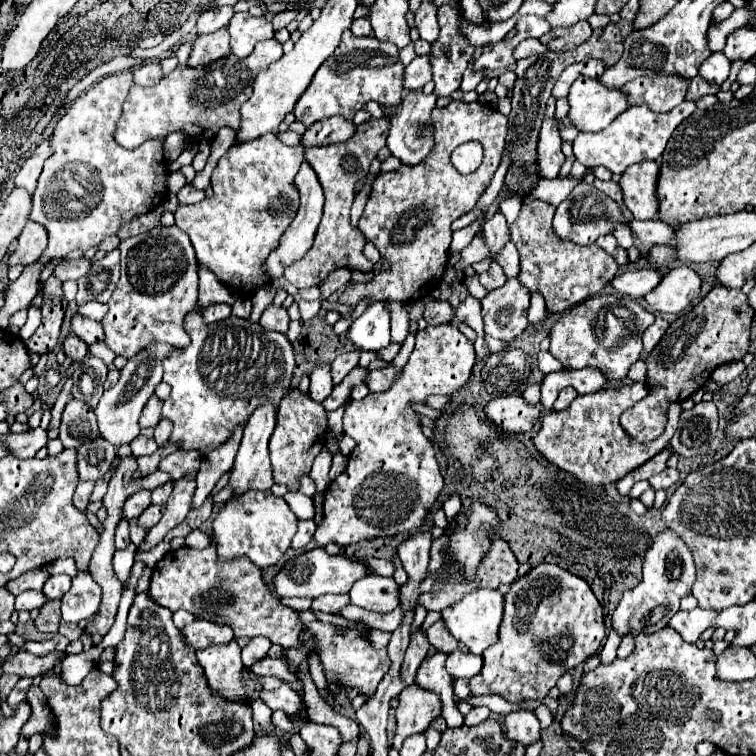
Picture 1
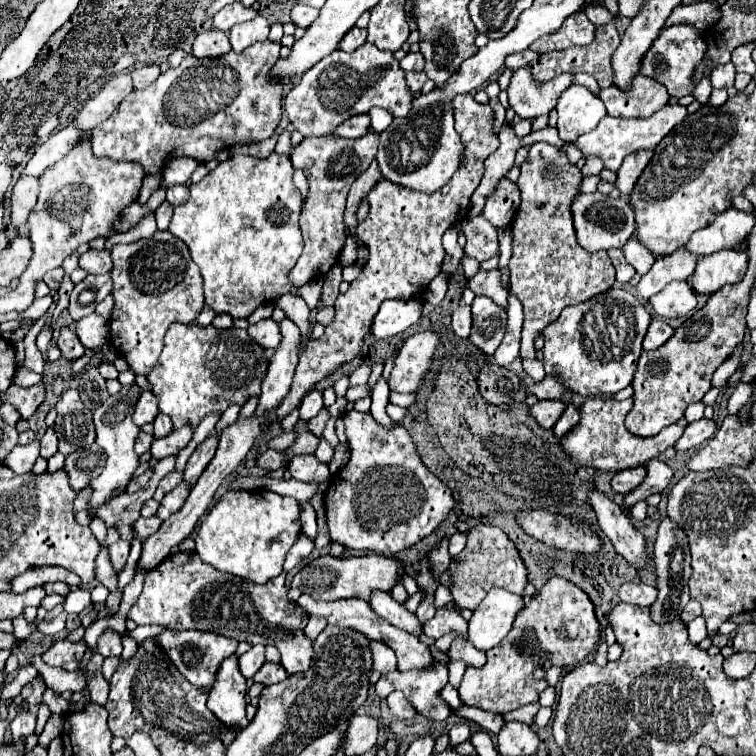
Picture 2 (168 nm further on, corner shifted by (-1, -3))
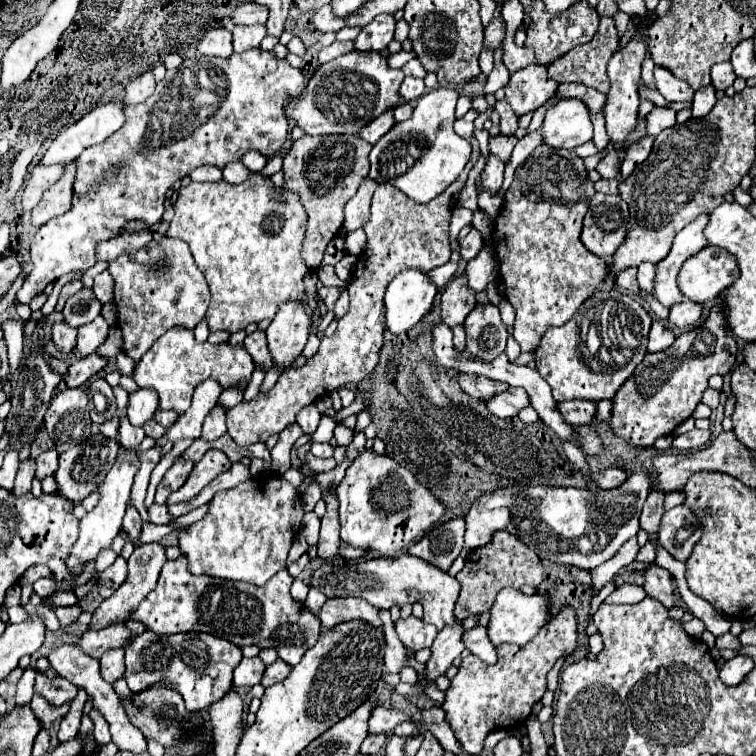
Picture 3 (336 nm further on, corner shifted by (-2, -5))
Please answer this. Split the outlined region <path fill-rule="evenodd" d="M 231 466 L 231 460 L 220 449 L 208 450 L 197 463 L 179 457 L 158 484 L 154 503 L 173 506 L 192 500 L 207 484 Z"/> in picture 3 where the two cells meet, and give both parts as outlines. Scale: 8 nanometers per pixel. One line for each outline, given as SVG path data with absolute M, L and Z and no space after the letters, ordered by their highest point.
M220 449L208 450L204 457L195 463L186 483L170 494L166 505L173 506L173 504L192 500L207 484L210 484L222 472L229 470L231 466L232 462L228 459L225 452Z
M179 457L176 463L173 464L168 472L164 474L164 478L158 487L156 488L156 495L154 497L154 503L162 505L166 504L170 494L182 487L186 480L190 477L192 469L194 469L195 462L187 458Z

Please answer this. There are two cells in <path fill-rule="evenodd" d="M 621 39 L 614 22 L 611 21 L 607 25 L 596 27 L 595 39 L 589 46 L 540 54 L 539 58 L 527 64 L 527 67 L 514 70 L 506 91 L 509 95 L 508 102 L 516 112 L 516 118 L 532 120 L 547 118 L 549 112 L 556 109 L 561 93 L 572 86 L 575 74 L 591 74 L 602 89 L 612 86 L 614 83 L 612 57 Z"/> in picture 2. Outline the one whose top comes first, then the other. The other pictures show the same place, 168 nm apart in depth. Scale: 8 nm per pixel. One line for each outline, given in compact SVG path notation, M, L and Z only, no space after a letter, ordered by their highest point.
M613 21L607 25L596 27L595 39L589 46L571 47L566 50L548 52L540 54L532 63L527 64L527 70L533 75L538 83L549 83L555 76L562 73L586 73L597 79L597 83L601 85L602 89L612 86L614 83L614 70L612 65L612 57L619 47L621 37Z
M527 67L513 71L511 83L507 88L509 104L516 118L547 118L549 112L556 109L557 101L565 89L572 86L574 74L562 73L549 83L538 83L533 79Z

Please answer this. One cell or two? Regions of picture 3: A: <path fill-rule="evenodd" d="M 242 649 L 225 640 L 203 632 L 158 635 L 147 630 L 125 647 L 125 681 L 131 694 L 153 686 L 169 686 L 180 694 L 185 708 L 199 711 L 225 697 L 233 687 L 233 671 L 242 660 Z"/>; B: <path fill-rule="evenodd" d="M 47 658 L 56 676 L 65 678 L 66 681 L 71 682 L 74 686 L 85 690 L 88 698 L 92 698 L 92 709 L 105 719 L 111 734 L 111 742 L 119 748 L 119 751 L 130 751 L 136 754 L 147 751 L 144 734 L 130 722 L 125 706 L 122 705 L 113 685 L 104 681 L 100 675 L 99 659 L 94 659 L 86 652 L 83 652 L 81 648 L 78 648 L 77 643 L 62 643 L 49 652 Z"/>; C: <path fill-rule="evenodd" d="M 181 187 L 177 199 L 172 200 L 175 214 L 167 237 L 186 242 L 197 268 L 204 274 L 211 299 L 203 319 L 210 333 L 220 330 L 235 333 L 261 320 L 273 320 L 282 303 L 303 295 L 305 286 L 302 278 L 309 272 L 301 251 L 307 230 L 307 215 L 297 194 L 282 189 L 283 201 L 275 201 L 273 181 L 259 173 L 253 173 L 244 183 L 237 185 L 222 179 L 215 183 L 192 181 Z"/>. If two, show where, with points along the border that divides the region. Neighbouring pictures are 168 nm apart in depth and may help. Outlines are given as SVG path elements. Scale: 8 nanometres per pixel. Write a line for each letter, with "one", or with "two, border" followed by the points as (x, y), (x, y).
A: one
B: one
C: one

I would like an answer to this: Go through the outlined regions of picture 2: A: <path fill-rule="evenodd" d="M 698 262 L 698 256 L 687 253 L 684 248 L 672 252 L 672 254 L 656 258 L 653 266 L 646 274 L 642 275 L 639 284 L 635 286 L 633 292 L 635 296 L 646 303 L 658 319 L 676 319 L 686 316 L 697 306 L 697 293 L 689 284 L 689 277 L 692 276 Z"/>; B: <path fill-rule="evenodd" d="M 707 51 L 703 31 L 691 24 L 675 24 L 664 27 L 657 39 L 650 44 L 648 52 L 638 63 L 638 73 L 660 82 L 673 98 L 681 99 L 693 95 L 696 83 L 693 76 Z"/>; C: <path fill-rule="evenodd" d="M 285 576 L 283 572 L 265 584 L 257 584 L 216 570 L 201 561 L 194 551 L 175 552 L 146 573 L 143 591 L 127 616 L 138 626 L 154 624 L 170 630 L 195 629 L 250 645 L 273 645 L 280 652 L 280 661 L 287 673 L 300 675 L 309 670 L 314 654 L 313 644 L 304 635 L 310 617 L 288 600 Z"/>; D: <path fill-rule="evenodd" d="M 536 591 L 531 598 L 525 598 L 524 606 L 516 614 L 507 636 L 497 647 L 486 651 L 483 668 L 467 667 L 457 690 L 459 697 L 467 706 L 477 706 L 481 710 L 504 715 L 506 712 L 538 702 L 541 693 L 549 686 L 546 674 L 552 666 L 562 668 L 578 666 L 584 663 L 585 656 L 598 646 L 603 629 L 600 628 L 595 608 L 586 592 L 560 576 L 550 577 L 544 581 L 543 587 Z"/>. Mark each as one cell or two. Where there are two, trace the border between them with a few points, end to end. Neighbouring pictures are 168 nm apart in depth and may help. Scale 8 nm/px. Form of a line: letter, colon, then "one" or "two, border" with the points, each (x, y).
A: two, border (687, 280), (678, 279), (667, 283), (646, 303)
B: one
C: one
D: one

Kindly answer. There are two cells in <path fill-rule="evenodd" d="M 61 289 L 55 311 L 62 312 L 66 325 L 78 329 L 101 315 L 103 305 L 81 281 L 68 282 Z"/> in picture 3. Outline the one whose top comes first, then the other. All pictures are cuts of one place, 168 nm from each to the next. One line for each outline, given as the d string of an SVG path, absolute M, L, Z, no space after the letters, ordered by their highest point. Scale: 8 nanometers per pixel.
M81 281L68 282L65 286L62 286L55 311L61 312L61 310L64 309L66 301L69 298L74 297L74 294L78 293L80 290L82 290L82 288L85 287Z
M82 288L66 301L61 312L66 325L78 329L101 315L102 306L92 289Z

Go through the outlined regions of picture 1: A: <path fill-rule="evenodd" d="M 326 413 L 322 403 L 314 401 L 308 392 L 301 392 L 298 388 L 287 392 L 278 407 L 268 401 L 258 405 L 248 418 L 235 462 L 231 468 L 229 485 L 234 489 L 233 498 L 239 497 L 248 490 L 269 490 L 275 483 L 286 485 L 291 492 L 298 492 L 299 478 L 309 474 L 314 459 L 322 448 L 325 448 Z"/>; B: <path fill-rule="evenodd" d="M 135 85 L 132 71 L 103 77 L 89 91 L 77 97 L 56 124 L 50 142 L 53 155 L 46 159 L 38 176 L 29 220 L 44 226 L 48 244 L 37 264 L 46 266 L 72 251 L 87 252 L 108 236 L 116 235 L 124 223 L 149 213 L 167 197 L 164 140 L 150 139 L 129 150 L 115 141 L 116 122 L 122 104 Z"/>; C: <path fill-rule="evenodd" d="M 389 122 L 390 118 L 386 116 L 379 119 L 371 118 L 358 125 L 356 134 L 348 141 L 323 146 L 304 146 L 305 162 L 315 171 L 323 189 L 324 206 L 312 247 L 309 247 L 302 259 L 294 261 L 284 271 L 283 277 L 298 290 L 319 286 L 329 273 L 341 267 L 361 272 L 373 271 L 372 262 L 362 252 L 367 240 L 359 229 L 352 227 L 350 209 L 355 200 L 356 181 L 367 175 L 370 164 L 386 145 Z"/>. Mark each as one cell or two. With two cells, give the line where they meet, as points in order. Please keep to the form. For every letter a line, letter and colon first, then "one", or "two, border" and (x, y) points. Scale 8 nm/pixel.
A: two, border (278, 407), (276, 409), (275, 426), (268, 442), (272, 478), (275, 482)
B: one
C: one

